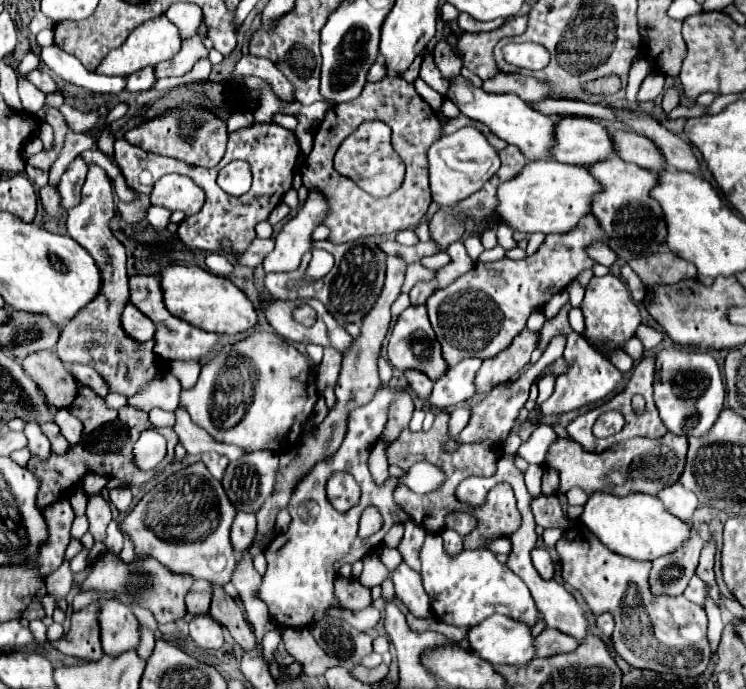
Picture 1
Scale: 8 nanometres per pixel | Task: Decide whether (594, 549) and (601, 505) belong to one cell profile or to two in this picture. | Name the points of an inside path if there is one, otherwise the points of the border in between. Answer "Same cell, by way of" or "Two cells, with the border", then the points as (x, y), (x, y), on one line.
Two cells, with the border (578, 523), (589, 528), (598, 537), (598, 540), (608, 550), (614, 552), (614, 554), (621, 554), (634, 560), (652, 561)

